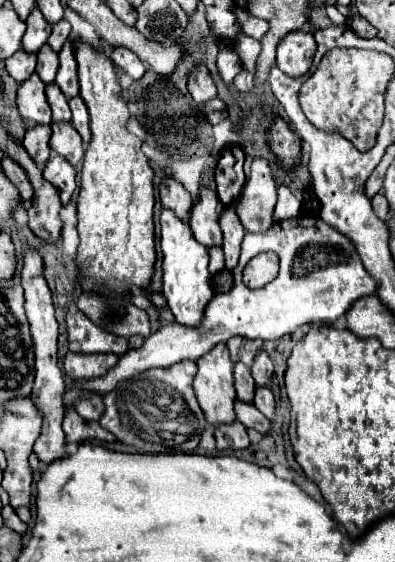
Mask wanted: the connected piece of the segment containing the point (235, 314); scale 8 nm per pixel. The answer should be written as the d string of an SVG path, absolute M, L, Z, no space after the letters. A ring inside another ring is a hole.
M318 217L284 219L274 223L264 233L246 233L240 261L232 273L234 287L226 295L218 295L208 303L206 315L202 317L202 327L182 327L176 321L162 327L150 335L140 349L128 351L104 377L76 381L74 387L66 391L64 405L72 405L80 391L104 395L106 391L112 391L118 381L128 379L144 369L168 367L182 359L196 361L216 343L228 341L234 335L266 341L280 339L302 325L332 325L350 309L356 299L376 291L376 281L364 271L362 261L350 241ZM264 251L272 251L280 257L280 273L262 289L248 289L242 281L242 269L254 255Z

